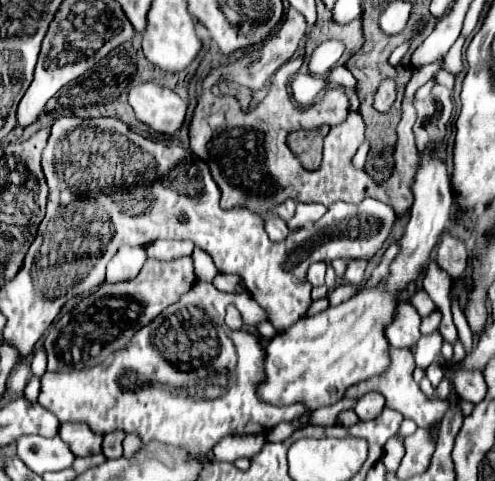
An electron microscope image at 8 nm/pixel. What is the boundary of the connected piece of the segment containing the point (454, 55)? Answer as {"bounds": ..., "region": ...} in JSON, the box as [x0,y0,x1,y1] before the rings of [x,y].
{"bounds":[443,35,466,76],"region":[[[460,35],[454,45],[451,47],[444,60],[443,69],[456,76],[463,69],[463,58],[462,58],[462,48],[466,41],[466,37]]]}

